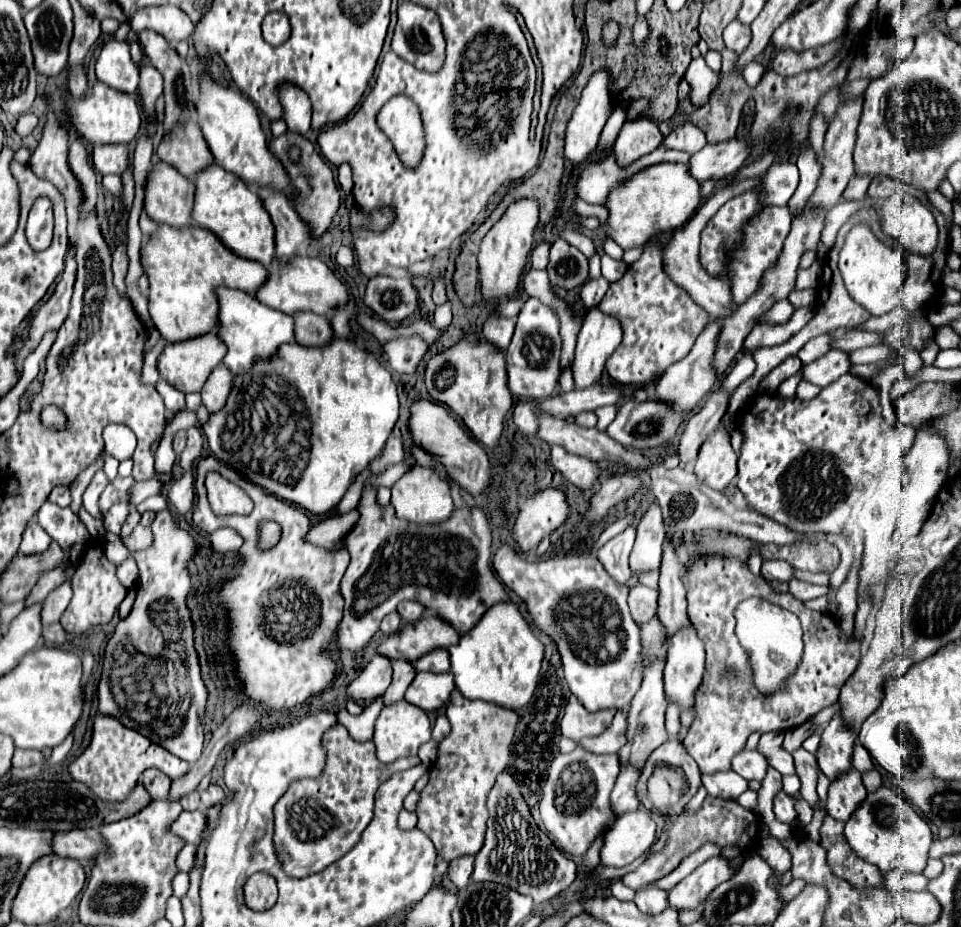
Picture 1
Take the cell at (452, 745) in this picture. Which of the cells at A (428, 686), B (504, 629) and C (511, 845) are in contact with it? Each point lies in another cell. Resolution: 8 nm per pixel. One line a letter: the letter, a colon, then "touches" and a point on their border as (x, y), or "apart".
A: touches (449, 698)
B: touches (485, 700)
C: touches (488, 812)

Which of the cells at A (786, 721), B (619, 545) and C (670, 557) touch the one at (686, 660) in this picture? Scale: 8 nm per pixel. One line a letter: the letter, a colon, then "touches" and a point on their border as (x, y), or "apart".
A: touches (704, 661)
B: apart
C: touches (677, 631)

